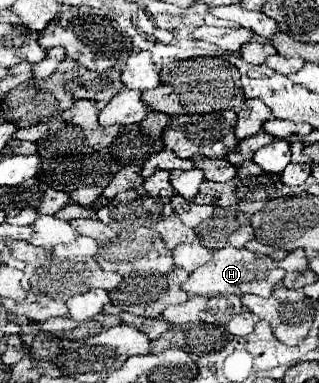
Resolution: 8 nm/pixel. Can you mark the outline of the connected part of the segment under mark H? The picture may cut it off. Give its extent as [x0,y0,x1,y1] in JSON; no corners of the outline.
[183,247,285,297]

